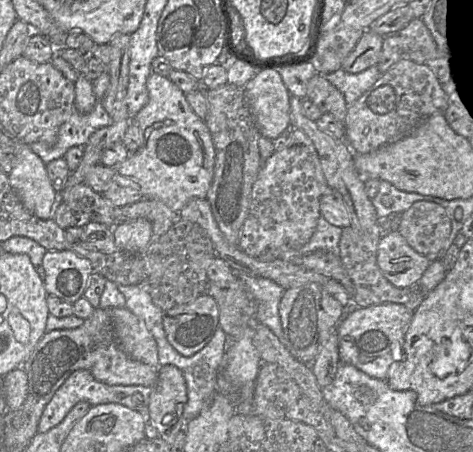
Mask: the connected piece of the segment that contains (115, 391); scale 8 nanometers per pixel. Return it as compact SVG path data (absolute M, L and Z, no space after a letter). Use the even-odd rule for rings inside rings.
M85 369L74 371L54 393L52 399L45 406L38 423L37 433L48 432L53 427L60 424L70 410L79 402L88 402L91 406L107 403L116 403L131 409L135 409L147 416L149 398L153 387L141 385L107 385L94 378L92 373ZM139 393L143 396L142 404L137 404L134 394Z

